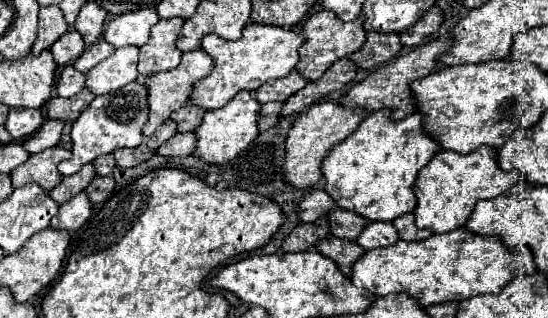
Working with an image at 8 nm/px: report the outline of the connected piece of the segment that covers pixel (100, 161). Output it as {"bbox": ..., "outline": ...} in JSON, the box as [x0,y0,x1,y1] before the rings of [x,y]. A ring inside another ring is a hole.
{"bbox":[93,154,115,176],"outline":[[[113,154],[99,156],[99,158],[93,160],[93,164],[95,164],[95,170],[97,170],[99,176],[109,176],[115,170],[115,158],[113,158]]]}

